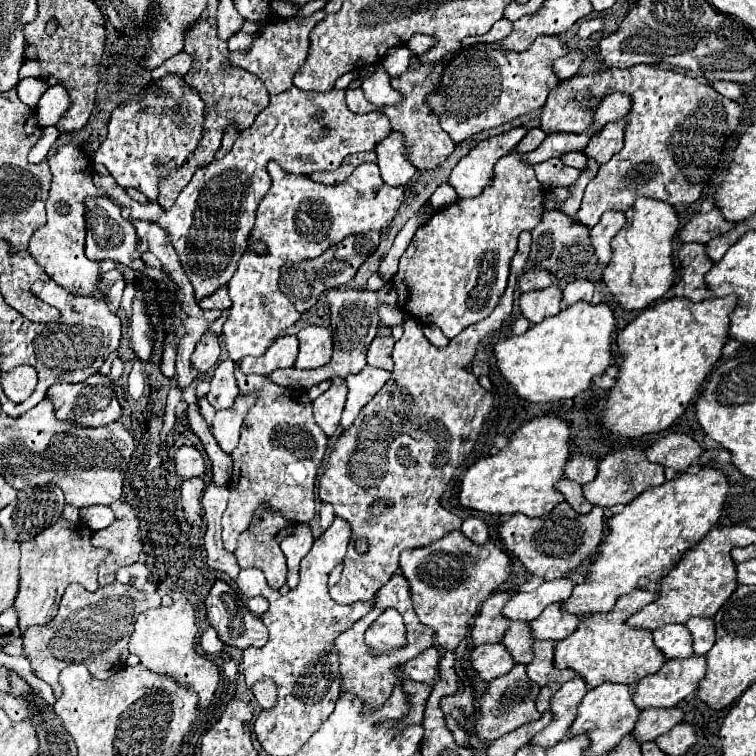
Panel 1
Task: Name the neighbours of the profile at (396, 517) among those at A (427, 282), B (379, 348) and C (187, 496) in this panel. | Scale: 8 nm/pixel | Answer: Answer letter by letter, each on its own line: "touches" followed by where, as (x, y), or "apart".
A: touches (504, 290)
B: touches (391, 357)
C: apart

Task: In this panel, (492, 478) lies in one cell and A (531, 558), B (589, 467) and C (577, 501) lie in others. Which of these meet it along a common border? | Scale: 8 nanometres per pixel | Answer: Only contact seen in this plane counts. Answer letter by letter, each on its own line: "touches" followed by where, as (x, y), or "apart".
A: touches (539, 515)
B: touches (565, 465)
C: touches (559, 491)

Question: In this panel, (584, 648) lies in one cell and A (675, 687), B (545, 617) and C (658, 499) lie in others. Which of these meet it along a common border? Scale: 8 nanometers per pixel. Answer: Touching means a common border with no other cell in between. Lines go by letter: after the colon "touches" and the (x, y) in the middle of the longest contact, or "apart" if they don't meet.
A: touches (648, 674)
B: touches (571, 633)
C: touches (614, 603)

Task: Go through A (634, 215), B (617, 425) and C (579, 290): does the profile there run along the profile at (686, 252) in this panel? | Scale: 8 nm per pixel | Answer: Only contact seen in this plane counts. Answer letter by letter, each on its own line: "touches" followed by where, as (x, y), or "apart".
A: touches (676, 268)
B: touches (697, 301)
C: apart

